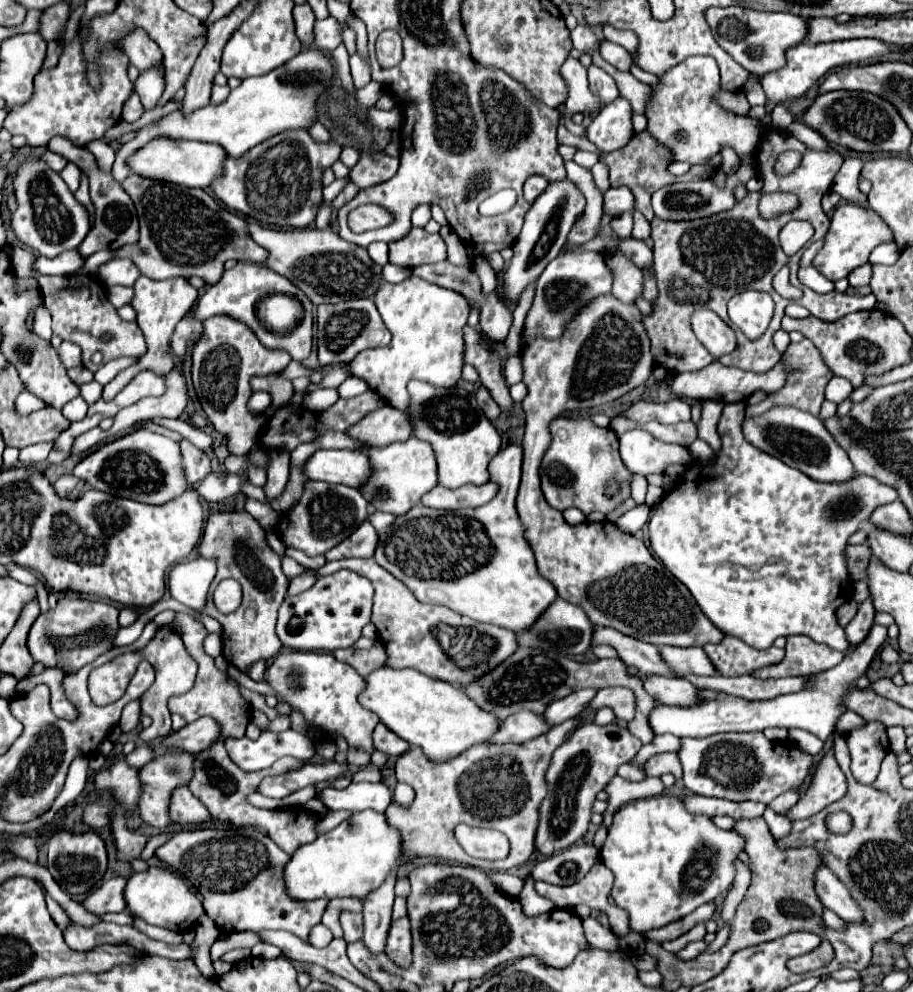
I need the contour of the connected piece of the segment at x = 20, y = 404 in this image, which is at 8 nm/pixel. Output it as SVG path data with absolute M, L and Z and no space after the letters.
M23 391L15 401L15 409L19 411L19 415L29 415L31 411L39 411L43 407L45 407L45 403L27 391Z

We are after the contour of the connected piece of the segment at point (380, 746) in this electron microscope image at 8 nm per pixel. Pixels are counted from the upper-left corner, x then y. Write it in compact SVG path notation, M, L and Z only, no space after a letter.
M379 723L373 731L373 743L375 749L389 755L389 757L399 757L409 749L409 743L403 741L401 737L397 737L393 731L389 731L383 723Z

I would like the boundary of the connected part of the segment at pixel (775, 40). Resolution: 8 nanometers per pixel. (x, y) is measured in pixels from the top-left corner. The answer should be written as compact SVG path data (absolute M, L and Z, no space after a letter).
M725 7L725 9L707 9L705 19L715 35L715 41L749 73L761 77L769 71L783 67L785 49L797 45L807 35L807 23L803 17L793 13L767 13L753 11L745 7Z

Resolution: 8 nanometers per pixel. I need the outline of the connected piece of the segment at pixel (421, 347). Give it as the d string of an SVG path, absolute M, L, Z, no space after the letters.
M409 277L397 285L383 283L373 295L375 307L389 327L393 339L387 347L377 351L361 351L347 367L333 367L323 375L323 381L309 385L305 391L295 391L287 407L299 407L303 397L315 389L333 387L333 379L359 377L375 393L379 393L395 409L405 409L409 395L407 383L421 379L437 387L453 387L461 377L463 367L463 325L469 317L469 303L463 295L427 283L419 277Z

